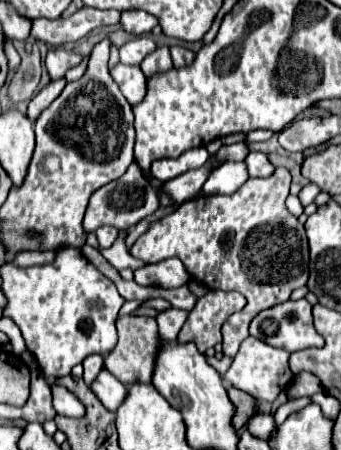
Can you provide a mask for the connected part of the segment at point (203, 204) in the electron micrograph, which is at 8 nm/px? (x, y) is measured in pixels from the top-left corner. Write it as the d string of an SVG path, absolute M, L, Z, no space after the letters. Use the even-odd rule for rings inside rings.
M277 168L269 178L249 178L235 194L229 194L229 196L215 194L215 196L199 196L199 198L187 200L171 214L151 222L147 232L141 234L131 248L131 254L145 262L161 262L171 256L177 256L185 264L185 270L191 274L191 278L195 278L209 290L237 290L247 298L246 309L232 314L221 326L225 356L233 358L237 354L239 344L249 336L249 322L261 310L267 310L275 304L289 300L291 292L295 288L305 286L309 280L309 268L307 268L309 244L307 244L305 228L285 208L285 200L289 196L289 184L291 184L289 170Z

